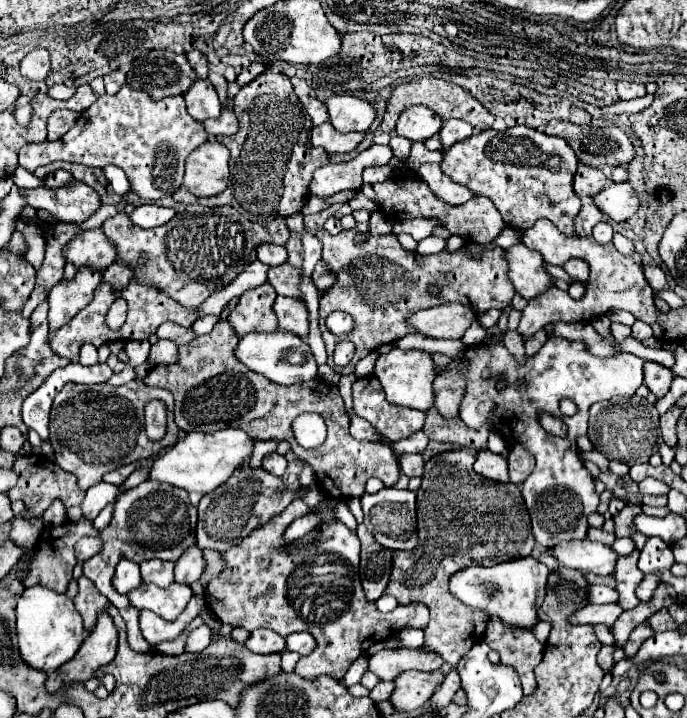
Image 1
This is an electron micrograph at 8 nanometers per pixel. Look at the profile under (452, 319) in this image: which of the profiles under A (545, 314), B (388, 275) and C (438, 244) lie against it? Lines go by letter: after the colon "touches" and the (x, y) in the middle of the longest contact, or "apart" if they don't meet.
A: apart
B: touches (437, 305)
C: apart

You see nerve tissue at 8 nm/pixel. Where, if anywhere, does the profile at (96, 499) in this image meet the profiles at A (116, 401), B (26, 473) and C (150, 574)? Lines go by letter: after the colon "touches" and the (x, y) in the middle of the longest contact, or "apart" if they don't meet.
A: touches (93, 484)
B: touches (83, 497)
C: apart

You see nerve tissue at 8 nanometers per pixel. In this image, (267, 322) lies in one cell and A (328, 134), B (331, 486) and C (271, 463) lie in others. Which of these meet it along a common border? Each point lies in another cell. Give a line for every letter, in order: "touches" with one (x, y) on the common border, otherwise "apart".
A: apart
B: touches (233, 327)
C: apart

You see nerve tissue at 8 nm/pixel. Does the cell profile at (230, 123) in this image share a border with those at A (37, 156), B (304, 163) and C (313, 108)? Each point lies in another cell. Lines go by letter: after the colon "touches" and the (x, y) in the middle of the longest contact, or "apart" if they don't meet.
A: touches (204, 128)
B: touches (237, 120)
C: apart

